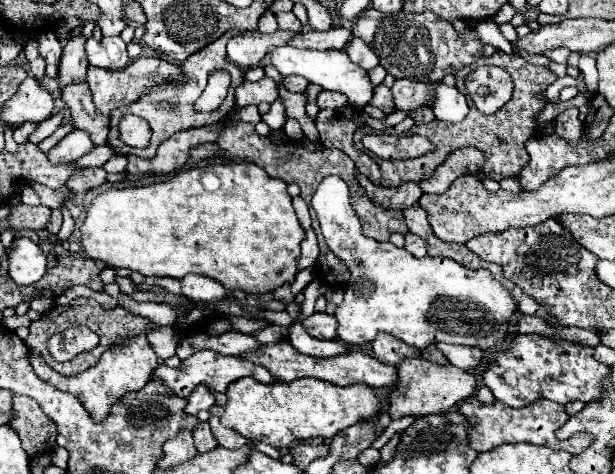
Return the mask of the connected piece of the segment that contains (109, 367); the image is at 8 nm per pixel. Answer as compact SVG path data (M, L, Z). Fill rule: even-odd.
M144 334L136 336L134 340L128 340L126 344L108 348L100 356L96 366L92 366L92 368L88 368L88 370L84 370L80 374L74 374L74 376L64 376L64 374L52 370L38 352L30 352L28 360L30 360L30 366L34 368L34 372L36 372L36 376L40 380L46 380L54 388L76 396L84 404L84 408L90 412L92 420L96 420L96 422L102 422L110 414L112 404L116 400L120 400L124 394L138 392L140 388L144 388L148 384L148 380L152 378L152 372L158 366L158 358L156 358L154 350L150 348L150 344L148 344Z

